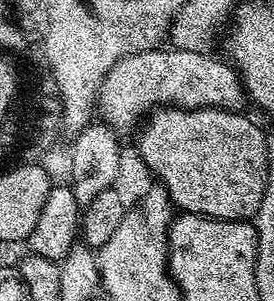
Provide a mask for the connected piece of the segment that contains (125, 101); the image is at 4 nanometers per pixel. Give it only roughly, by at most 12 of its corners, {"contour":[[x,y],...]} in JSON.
{"contour":[[163,47],[121,57],[96,109],[114,131],[163,107],[241,110],[238,70]]}

